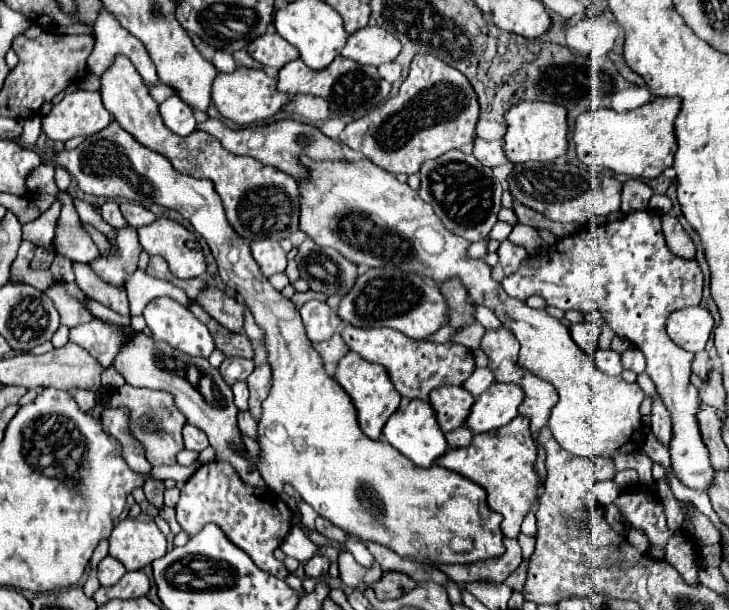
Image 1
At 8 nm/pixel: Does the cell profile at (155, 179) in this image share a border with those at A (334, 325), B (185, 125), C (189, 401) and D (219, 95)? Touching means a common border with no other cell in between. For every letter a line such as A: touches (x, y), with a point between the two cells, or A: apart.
A: touches (304, 326)
B: apart
C: touches (258, 470)
D: apart

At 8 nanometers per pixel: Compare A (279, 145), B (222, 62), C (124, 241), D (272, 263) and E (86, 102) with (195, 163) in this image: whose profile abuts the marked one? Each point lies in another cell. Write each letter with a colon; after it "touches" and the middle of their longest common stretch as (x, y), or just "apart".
A: touches (247, 155)
B: apart
C: apart
D: touches (264, 239)
E: touches (104, 105)

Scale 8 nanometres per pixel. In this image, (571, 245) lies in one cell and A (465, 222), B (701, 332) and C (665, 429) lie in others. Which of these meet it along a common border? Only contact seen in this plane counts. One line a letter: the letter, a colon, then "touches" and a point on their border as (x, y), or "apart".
A: apart
B: touches (669, 335)
C: touches (670, 416)

